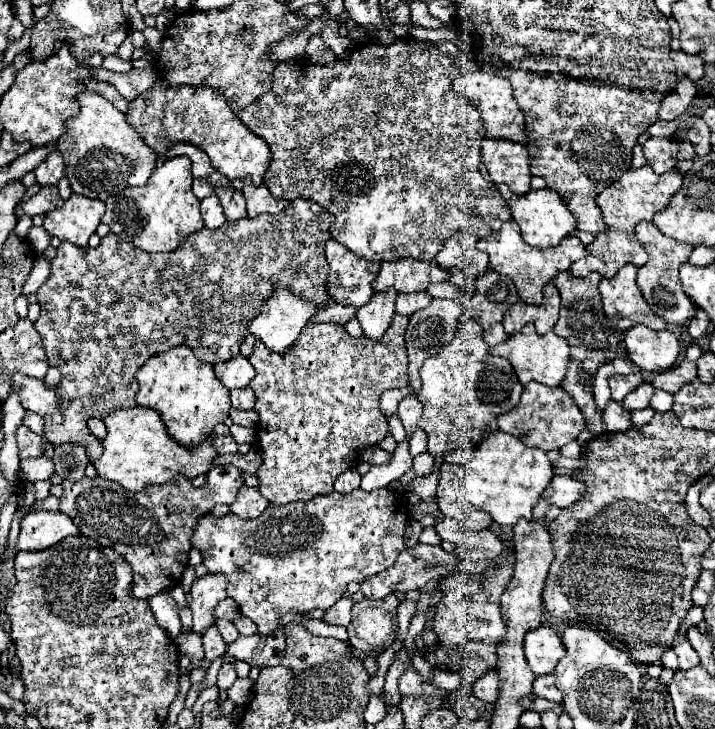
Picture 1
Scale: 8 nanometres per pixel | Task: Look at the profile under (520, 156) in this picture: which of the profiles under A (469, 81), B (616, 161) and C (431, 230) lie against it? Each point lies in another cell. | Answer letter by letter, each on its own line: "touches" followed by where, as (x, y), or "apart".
A: touches (505, 140)
B: touches (528, 159)
C: touches (480, 150)

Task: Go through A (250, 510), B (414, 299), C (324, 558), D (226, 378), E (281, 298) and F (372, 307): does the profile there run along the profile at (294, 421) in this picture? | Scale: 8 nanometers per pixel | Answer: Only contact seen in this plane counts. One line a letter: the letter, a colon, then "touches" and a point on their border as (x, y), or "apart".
A: touches (263, 495)
B: touches (402, 315)
C: touches (301, 499)
D: touches (254, 370)
E: touches (289, 349)
F: touches (384, 332)

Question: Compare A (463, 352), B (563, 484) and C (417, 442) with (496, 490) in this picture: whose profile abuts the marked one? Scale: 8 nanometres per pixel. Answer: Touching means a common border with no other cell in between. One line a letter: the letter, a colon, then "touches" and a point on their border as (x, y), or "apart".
A: touches (487, 436)
B: touches (550, 482)
C: apart

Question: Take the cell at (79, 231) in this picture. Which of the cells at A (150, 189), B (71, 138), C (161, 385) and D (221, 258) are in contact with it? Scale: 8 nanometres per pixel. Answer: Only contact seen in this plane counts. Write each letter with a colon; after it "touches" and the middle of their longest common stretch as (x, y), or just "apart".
A: touches (103, 213)
B: touches (89, 197)
C: apart
D: touches (74, 244)

